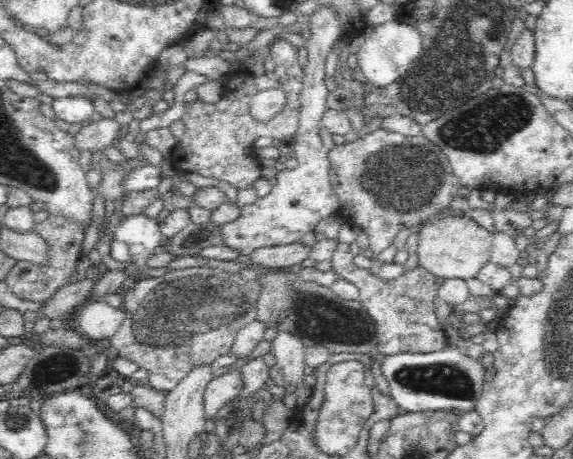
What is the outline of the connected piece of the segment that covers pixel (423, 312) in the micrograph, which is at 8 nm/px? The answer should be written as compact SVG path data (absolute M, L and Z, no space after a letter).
M338 243L330 259L332 270L357 287L360 291L360 302L373 318L376 326L375 347L378 353L387 356L411 352L423 354L427 352L443 351L448 346L447 336L440 322L437 320L435 298L438 296L440 285L435 277L421 266L401 274L396 280L381 282L377 276L369 274L368 269L355 266L353 256L347 244Z

